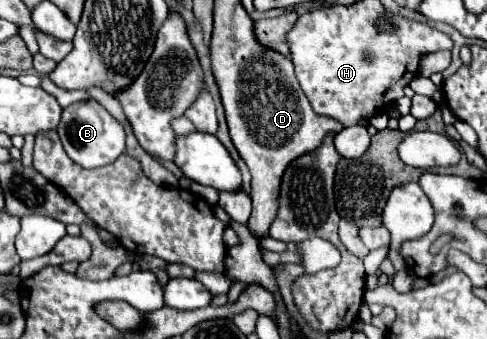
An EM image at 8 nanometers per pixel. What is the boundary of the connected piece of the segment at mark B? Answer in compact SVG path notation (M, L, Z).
M95 99L77 101L63 109L61 123L57 127L61 143L67 155L85 169L95 169L113 163L121 153L125 153L125 127Z

